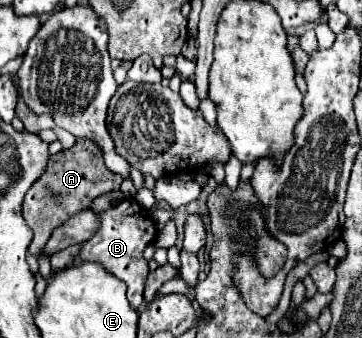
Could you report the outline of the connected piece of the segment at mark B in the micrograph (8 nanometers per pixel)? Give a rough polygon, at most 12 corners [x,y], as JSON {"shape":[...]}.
{"shape":[[134,198],[100,212],[68,266],[102,264],[140,310],[158,232]]}

